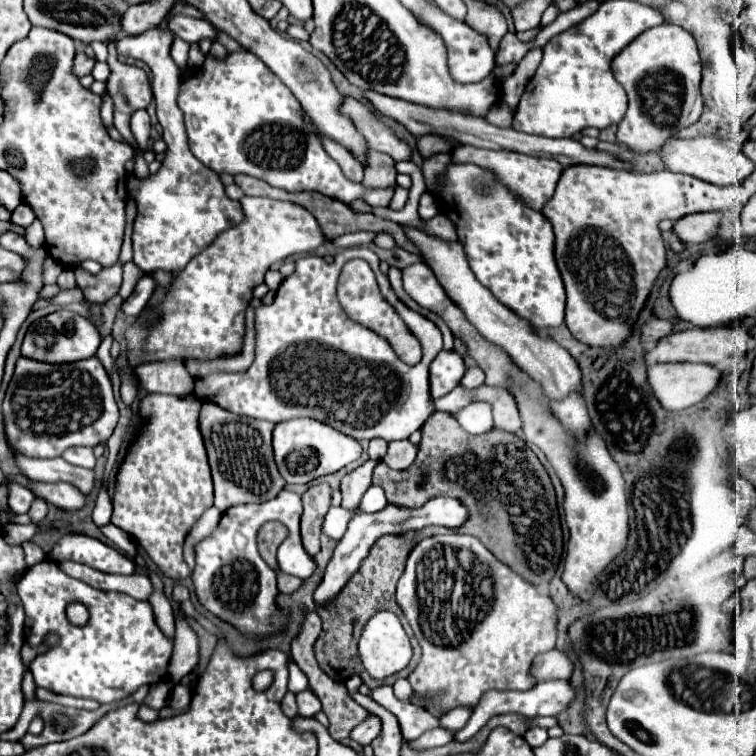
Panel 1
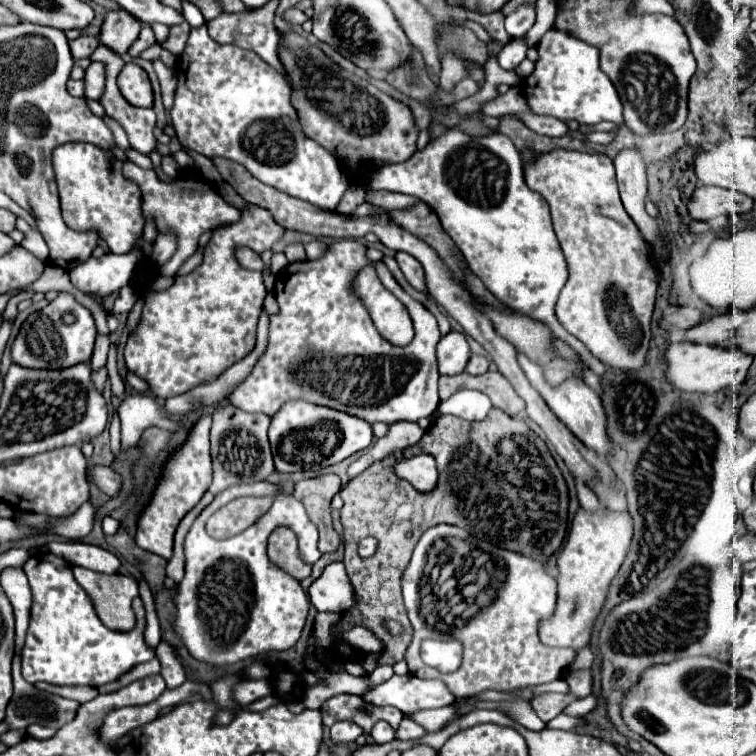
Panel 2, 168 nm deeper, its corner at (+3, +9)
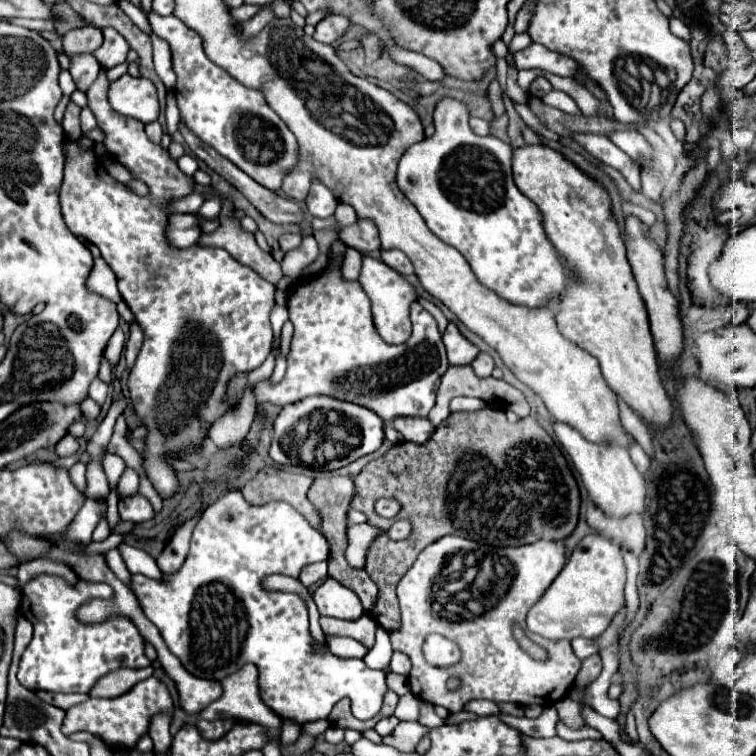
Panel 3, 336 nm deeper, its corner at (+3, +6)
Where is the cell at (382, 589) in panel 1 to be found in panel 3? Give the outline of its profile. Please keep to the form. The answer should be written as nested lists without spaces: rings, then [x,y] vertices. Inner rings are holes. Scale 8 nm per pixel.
[[[485,407],[475,413],[451,413],[433,433],[433,437],[423,443],[399,443],[393,445],[383,457],[373,459],[365,465],[361,475],[357,475],[355,487],[357,495],[351,501],[351,507],[363,511],[369,517],[371,525],[383,529],[383,535],[373,543],[365,571],[371,581],[379,587],[377,605],[371,611],[371,617],[383,625],[387,631],[397,631],[401,627],[401,613],[397,603],[395,587],[399,579],[407,573],[407,569],[415,563],[417,555],[423,547],[435,543],[443,535],[459,535],[465,539],[473,539],[477,543],[493,545],[493,547],[517,547],[529,545],[537,539],[565,539],[577,525],[579,517],[579,487],[577,481],[551,435],[533,419],[525,417],[517,423],[509,423],[505,413],[493,407]],[[381,497],[395,497],[403,503],[403,509],[395,519],[373,521],[375,501]],[[409,519],[413,523],[413,533],[405,541],[391,541],[385,531],[397,521]]]

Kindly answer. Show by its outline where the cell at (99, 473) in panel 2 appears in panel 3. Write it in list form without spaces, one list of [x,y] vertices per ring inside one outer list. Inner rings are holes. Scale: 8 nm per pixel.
[[[139,493],[119,501],[119,515],[123,521],[129,521],[129,523],[145,523],[155,517],[151,503]]]

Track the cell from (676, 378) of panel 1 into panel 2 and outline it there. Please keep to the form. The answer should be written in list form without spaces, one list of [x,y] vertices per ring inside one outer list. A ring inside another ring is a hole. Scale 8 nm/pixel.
[[[671,344],[665,352],[665,378],[679,392],[701,392],[711,394],[731,384],[741,384],[745,380],[747,368],[751,366],[753,356],[743,354],[737,348],[717,348],[707,344]]]

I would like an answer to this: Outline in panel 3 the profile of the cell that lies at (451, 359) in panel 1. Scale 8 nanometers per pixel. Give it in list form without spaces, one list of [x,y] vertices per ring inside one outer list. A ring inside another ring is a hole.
[[[455,323],[447,325],[443,333],[443,343],[447,347],[447,357],[451,365],[469,365],[479,353],[479,349],[461,335]]]

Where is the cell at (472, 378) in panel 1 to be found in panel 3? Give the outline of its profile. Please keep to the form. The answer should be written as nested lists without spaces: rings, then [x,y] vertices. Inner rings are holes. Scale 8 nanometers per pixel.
[[[479,353],[477,359],[471,363],[471,367],[475,369],[475,373],[479,377],[489,377],[491,371],[495,369],[495,363],[493,363],[493,357],[489,353]]]

